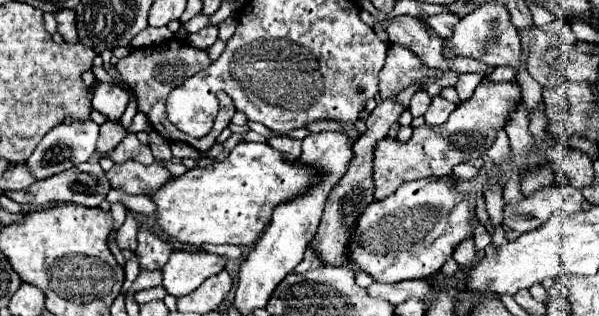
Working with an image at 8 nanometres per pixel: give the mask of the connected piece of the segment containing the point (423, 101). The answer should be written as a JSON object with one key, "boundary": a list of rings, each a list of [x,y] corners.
{"boundary":[[[420,91],[420,93],[416,93],[416,95],[412,97],[408,111],[412,113],[412,117],[420,117],[420,115],[424,115],[424,113],[426,113],[426,109],[428,109],[430,101],[432,101],[432,97],[428,97],[428,95],[424,95],[424,93]]]}

